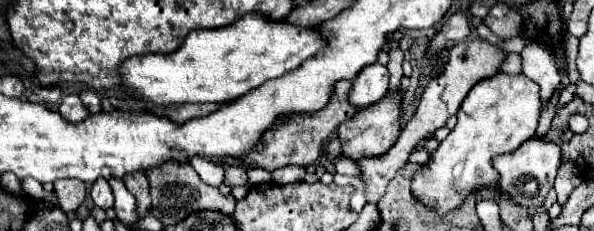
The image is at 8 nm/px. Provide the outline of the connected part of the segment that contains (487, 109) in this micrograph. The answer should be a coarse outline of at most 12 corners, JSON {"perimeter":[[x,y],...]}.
{"perimeter":[[477,82],[457,124],[413,178],[439,214],[495,186],[491,158],[539,124],[539,86]]}

